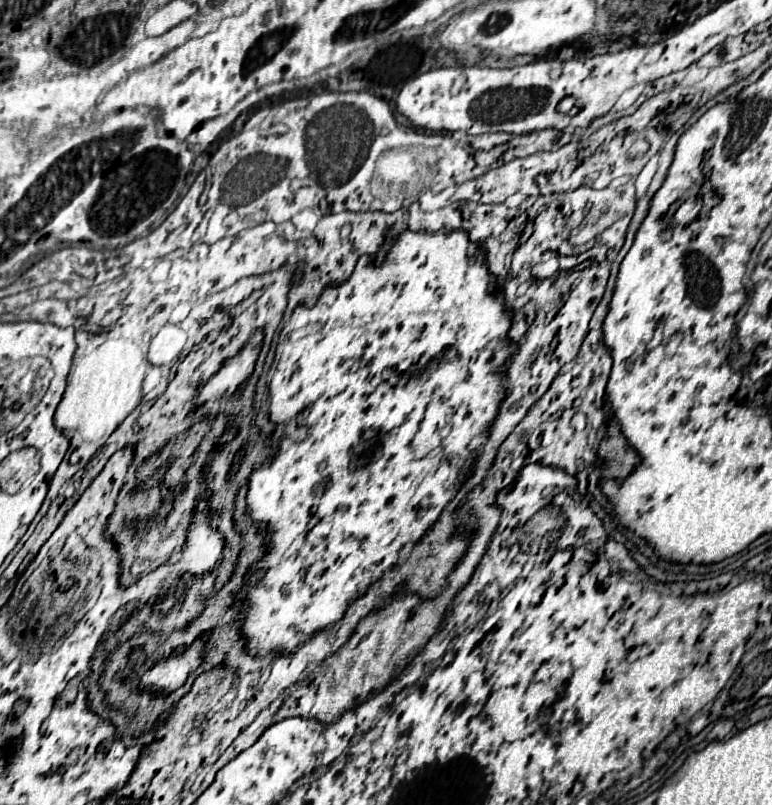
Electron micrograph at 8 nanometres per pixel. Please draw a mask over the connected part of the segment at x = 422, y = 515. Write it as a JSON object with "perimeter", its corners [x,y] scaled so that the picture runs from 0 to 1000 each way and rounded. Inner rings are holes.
{"perimeter":[[[523,287],[523,289],[516,294],[516,299],[505,307],[503,319],[500,319],[500,324],[497,324],[495,329],[484,332],[479,319],[466,319],[466,324],[461,327],[461,337],[456,339],[456,344],[453,344],[443,357],[435,357],[435,359],[427,359],[427,357],[425,357],[404,384],[399,384],[399,381],[383,381],[381,391],[376,394],[376,399],[370,401],[370,406],[368,406],[365,414],[363,414],[363,424],[360,424],[360,431],[358,431],[358,448],[355,448],[355,456],[352,456],[352,461],[350,461],[350,518],[352,518],[360,528],[363,528],[363,525],[370,525],[370,523],[376,523],[376,520],[381,520],[386,528],[396,525],[396,528],[399,528],[399,543],[396,543],[394,548],[389,548],[389,550],[383,550],[383,548],[378,548],[378,550],[363,550],[363,563],[360,563],[360,568],[358,568],[347,580],[337,580],[334,585],[329,585],[329,588],[324,590],[321,637],[324,637],[324,642],[326,642],[329,647],[342,650],[345,655],[352,657],[352,667],[350,667],[350,672],[352,672],[352,684],[345,689],[345,694],[342,694],[339,699],[329,702],[329,712],[342,709],[345,717],[337,719],[337,722],[326,722],[326,724],[321,727],[321,732],[319,732],[319,739],[321,739],[321,757],[319,757],[316,766],[311,769],[311,774],[316,776],[316,789],[321,789],[321,794],[324,794],[321,804],[324,804],[324,811],[326,811],[326,814],[376,811],[376,809],[381,809],[396,791],[402,791],[404,786],[409,786],[409,784],[415,784],[415,781],[420,781],[420,779],[433,776],[438,769],[443,769],[443,764],[446,764],[451,749],[453,749],[474,727],[479,727],[484,719],[495,717],[497,709],[508,707],[508,704],[516,699],[516,684],[518,684],[518,680],[526,677],[528,672],[534,672],[534,675],[541,672],[541,670],[549,665],[549,660],[565,647],[567,637],[578,630],[578,625],[588,617],[588,612],[591,612],[593,605],[598,602],[596,590],[601,588],[601,583],[606,585],[606,580],[609,580],[609,578],[606,578],[606,575],[609,575],[609,563],[606,563],[606,558],[604,558],[606,548],[609,548],[614,540],[619,540],[624,533],[632,533],[632,528],[637,525],[640,516],[645,513],[645,503],[648,503],[648,498],[650,498],[650,493],[653,493],[653,478],[650,478],[648,456],[655,451],[655,446],[658,446],[658,443],[663,441],[663,436],[666,436],[666,429],[655,421],[658,406],[661,406],[661,389],[655,386],[650,371],[642,366],[640,352],[635,349],[632,332],[630,332],[624,317],[619,314],[617,304],[606,299],[606,294],[604,294],[601,287],[588,287],[588,289],[583,289],[583,292],[578,292],[575,287],[562,289],[562,292],[560,292],[560,289],[534,289],[534,287]],[[583,431],[591,434],[591,441],[575,443],[578,434],[583,434]]]}

